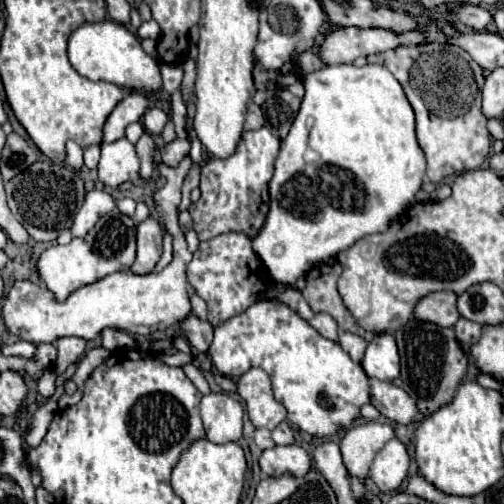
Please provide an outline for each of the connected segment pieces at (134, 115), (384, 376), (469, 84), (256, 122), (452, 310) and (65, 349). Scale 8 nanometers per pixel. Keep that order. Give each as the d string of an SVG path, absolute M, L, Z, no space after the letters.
M132 91L128 97L124 97L116 105L116 109L110 113L110 117L104 125L104 141L112 143L116 139L122 139L126 125L138 121L144 115L144 111L148 109L148 103L150 103L150 97L140 91Z
M378 333L366 347L362 367L368 377L380 381L392 381L400 375L400 357L396 341L390 333Z
M426 43L370 55L368 63L384 65L404 87L416 113L416 135L426 155L426 175L438 185L446 177L478 169L490 151L490 133L482 115L482 95L470 67L470 57L456 45Z
M250 103L250 105L248 105L248 115L246 115L244 129L260 129L262 125L264 125L264 113L262 113L260 105Z
M454 291L430 293L418 301L414 317L436 323L440 327L454 327L460 319L460 313L456 311L456 299L458 295Z
M62 337L56 341L58 347L58 361L56 361L56 373L64 373L72 363L80 363L86 351L86 339L80 337Z

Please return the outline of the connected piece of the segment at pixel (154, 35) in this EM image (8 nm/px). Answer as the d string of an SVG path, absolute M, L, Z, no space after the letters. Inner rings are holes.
M152 19L152 21L148 21L148 23L142 23L142 25L140 25L138 35L140 35L142 39L144 39L144 37L150 37L150 39L158 41L158 39L160 39L160 27L158 27L158 23Z

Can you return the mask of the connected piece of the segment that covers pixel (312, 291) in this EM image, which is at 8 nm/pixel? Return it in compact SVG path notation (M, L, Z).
M338 263L334 265L320 265L314 267L306 275L306 289L302 291L306 303L316 313L328 313L336 319L338 329L350 331L354 335L364 335L366 331L356 323L356 319L346 311L342 305L342 299L336 289L336 281L340 277L342 269Z

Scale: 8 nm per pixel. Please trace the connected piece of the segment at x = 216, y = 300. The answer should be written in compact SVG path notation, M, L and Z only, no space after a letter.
M222 233L202 241L194 259L188 263L188 283L208 305L208 323L218 327L234 315L244 313L252 303L266 297L270 281L258 255L252 251L252 241L244 233Z

